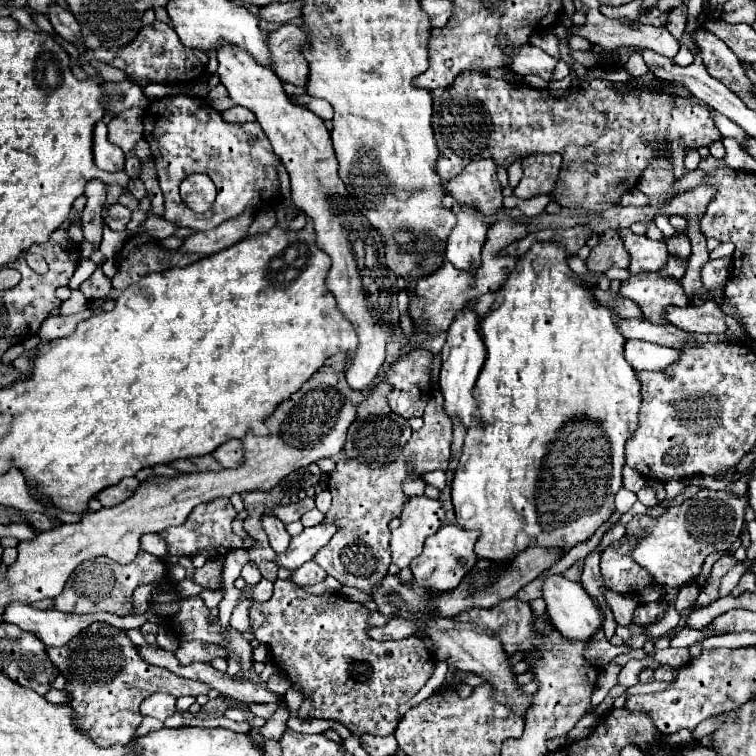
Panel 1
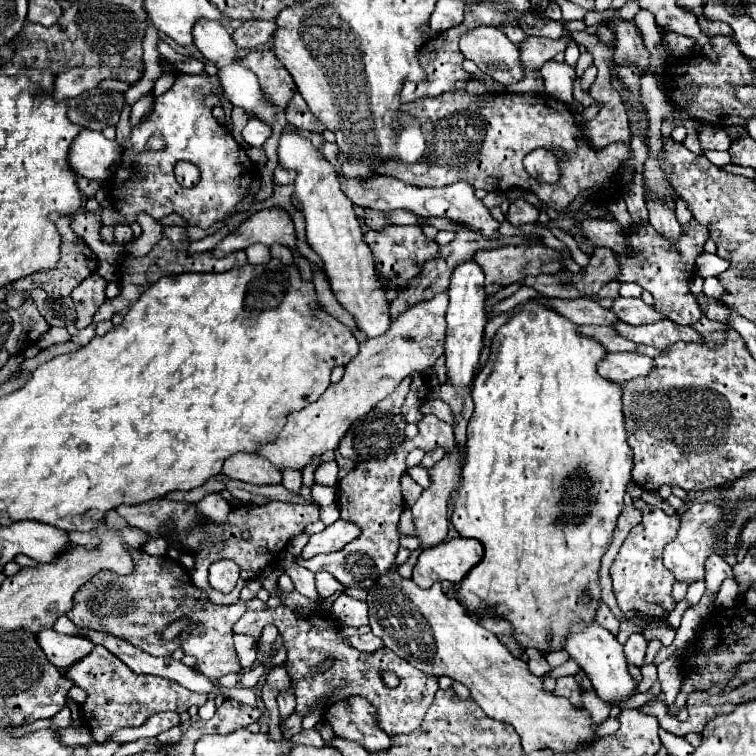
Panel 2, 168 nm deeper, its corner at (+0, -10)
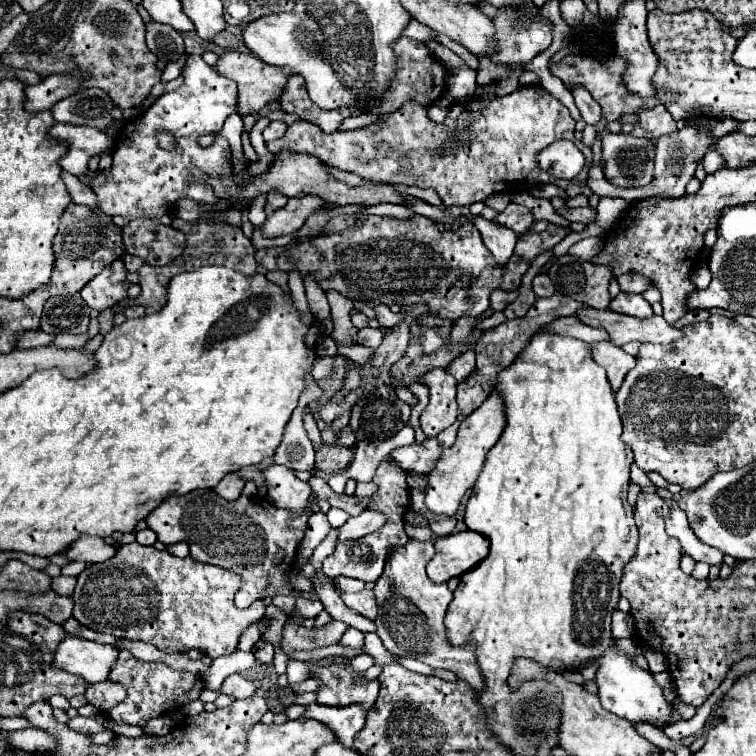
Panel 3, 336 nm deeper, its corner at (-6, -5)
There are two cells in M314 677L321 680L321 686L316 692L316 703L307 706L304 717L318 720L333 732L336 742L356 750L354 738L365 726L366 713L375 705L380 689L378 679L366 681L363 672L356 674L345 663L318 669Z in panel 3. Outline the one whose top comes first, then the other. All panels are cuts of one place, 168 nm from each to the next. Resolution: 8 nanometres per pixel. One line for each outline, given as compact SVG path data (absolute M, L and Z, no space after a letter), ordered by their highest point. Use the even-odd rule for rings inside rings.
M345 663L318 669L314 673L314 677L321 680L321 686L316 692L316 704L333 707L352 706L356 704L362 706L366 710L366 713L369 713L375 705L380 689L378 679L366 681L363 672L356 674Z
M314 703L307 706L304 717L318 720L333 732L336 742L356 750L354 738L365 726L366 710L356 704L333 707Z

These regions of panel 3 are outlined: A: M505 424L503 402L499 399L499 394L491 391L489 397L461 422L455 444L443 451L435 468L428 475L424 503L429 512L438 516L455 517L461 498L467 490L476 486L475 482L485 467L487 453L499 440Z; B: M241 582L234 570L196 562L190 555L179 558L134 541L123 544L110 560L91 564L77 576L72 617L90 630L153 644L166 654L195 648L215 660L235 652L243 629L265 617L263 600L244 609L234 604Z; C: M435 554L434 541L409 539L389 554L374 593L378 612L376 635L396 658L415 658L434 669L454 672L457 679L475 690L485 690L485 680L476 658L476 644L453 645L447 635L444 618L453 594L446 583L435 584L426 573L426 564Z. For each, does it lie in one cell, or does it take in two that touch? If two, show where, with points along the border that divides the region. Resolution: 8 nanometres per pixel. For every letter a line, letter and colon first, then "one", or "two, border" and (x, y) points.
A: one
B: one
C: one

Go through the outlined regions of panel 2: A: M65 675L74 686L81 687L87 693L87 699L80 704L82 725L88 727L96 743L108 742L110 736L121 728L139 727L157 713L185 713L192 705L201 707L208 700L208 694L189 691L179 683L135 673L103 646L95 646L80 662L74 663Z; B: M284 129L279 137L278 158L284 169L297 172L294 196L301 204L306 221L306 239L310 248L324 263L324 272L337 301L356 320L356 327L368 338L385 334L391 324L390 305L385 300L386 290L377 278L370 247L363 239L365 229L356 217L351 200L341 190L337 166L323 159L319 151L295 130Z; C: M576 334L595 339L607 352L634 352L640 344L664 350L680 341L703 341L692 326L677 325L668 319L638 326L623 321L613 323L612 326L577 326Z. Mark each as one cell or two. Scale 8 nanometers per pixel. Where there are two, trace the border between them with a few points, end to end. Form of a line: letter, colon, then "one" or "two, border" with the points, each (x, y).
A: one
B: one
C: two, border (612, 325), (612, 328), (618, 334), (638, 345)

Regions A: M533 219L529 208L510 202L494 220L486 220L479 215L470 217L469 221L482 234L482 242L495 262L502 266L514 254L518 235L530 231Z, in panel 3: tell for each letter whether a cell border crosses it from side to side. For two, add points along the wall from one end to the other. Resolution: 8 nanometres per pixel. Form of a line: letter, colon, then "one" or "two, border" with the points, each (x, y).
A: two, border (493, 222), (513, 229), (518, 234)

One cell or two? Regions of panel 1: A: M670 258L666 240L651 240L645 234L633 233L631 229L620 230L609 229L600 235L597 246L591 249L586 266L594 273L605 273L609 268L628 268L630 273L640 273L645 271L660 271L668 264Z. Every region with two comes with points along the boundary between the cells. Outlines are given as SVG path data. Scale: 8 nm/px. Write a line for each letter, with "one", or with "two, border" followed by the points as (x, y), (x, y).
A: two, border (619, 230), (624, 248), (630, 257), (628, 267)

